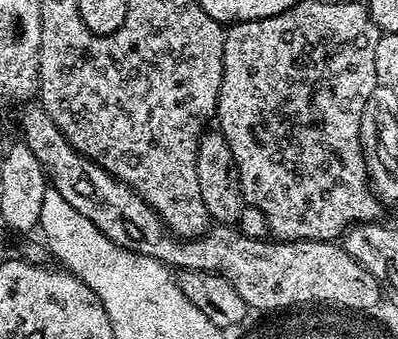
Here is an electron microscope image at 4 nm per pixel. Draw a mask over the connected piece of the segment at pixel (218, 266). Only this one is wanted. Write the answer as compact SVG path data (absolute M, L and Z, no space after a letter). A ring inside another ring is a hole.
M30 102L23 108L26 109L22 112L21 139L41 162L49 187L60 190L61 196L76 210L80 210L80 214L84 214L84 218L88 218L88 222L92 222L92 226L96 226L104 238L116 242L116 246L156 258L171 270L200 270L220 274L228 278L232 286L236 286L240 298L244 298L250 310L259 308L262 312L277 313L293 301L308 299L306 294L318 299L324 292L330 292L330 300L350 298L354 305L356 298L358 302L362 300L360 305L374 304L375 289L380 282L356 258L350 257L341 243L277 238L267 242L243 236L234 226L214 226L203 236L192 240L173 235L162 217L152 210L152 206L148 206L148 202L144 202L139 192L78 153L68 138L60 134L60 126L48 118L41 103Z

